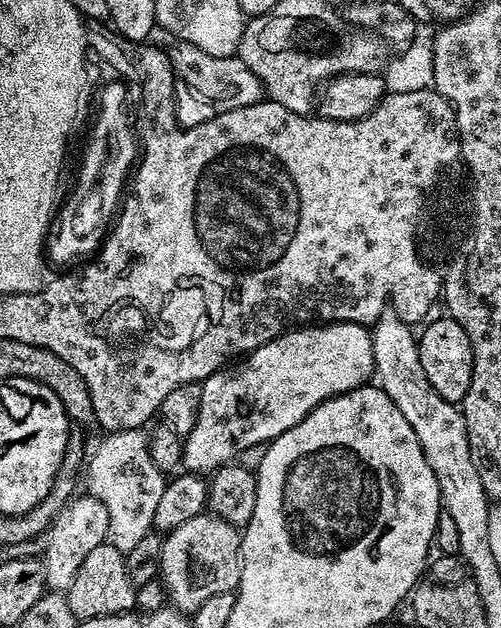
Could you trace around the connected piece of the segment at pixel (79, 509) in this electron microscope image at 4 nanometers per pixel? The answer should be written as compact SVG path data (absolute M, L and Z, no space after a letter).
M88 494L76 495L67 507L59 511L46 533L47 545L41 553L43 578L50 591L66 593L67 588L73 586L73 578L77 578L77 570L81 570L81 562L85 562L89 550L97 550L97 546L105 543L108 526L106 507Z

